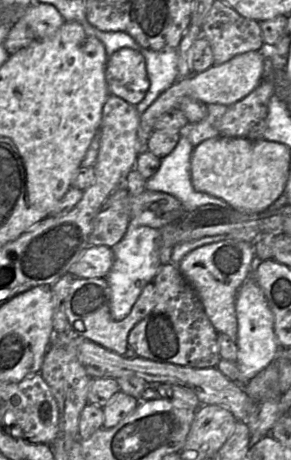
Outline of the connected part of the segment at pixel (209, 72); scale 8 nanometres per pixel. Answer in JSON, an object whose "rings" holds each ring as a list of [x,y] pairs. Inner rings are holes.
{"rings":[[[263,46],[260,50],[236,55],[223,64],[215,64],[202,73],[192,73],[188,77],[179,78],[141,114],[138,139],[142,145],[142,151],[146,151],[146,143],[154,131],[154,124],[157,119],[167,111],[179,107],[184,97],[196,98],[206,105],[221,104],[231,106],[250,94],[265,78],[265,58],[268,57],[268,49],[270,48]]]}

